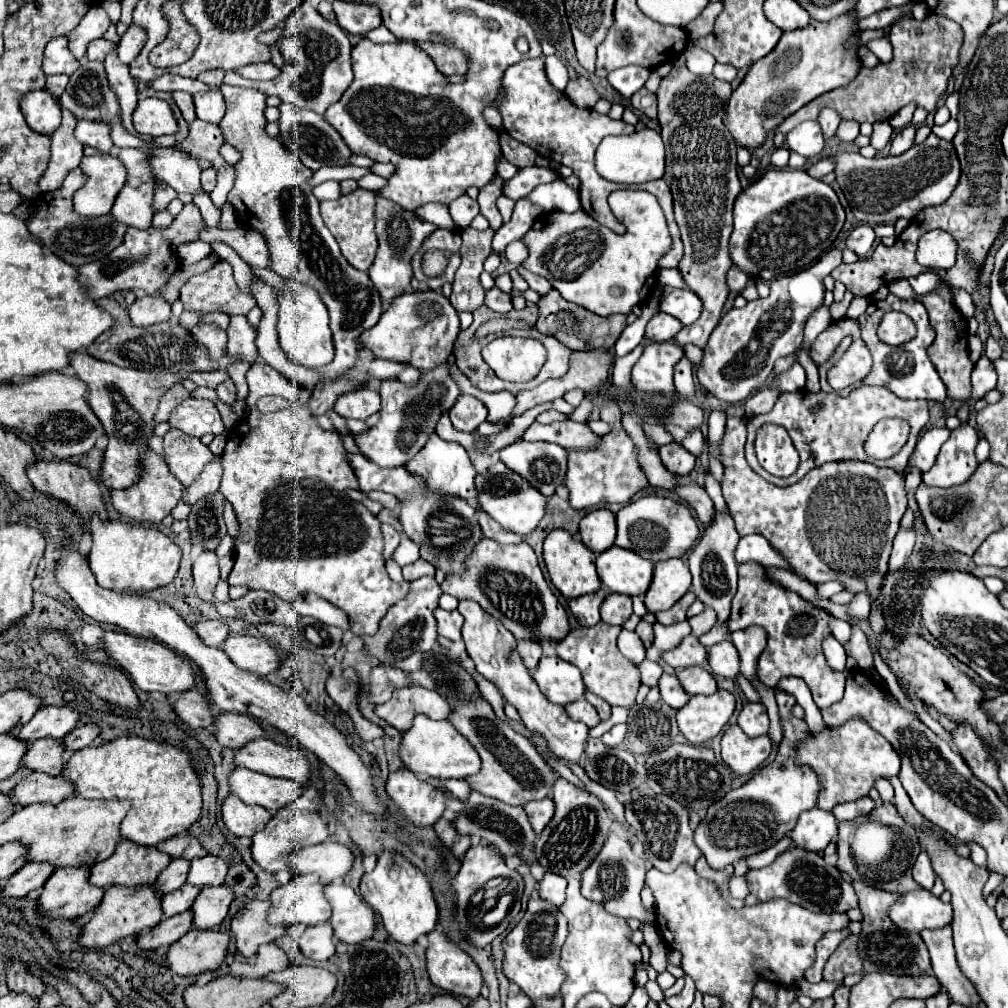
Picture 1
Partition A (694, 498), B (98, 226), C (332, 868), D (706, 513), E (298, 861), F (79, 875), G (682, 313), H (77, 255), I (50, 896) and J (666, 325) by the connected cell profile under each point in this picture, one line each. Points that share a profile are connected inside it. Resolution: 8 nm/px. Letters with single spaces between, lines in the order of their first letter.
A D
B H
C E
F I
G
J

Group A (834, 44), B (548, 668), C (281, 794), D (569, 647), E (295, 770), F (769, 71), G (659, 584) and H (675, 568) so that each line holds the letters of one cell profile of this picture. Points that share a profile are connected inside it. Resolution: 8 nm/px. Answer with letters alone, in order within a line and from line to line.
A F
B
C
D
E
G H

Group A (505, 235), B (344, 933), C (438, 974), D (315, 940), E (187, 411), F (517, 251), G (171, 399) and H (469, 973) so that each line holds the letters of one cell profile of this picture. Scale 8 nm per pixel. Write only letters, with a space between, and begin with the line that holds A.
A
B
C H
D
E
F
G

